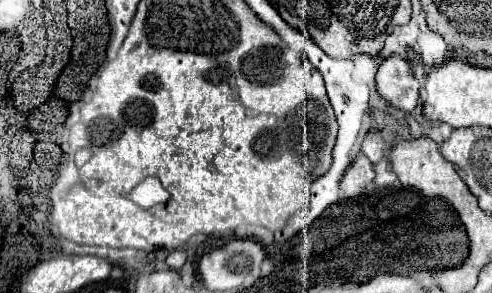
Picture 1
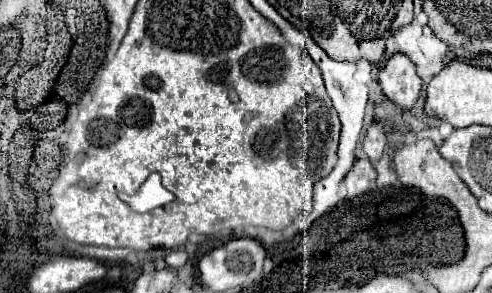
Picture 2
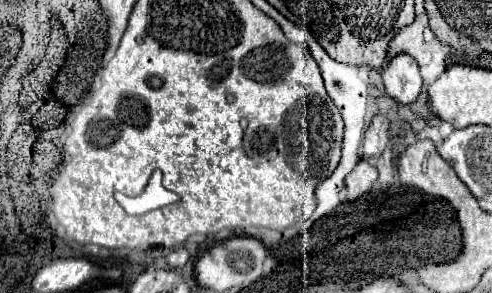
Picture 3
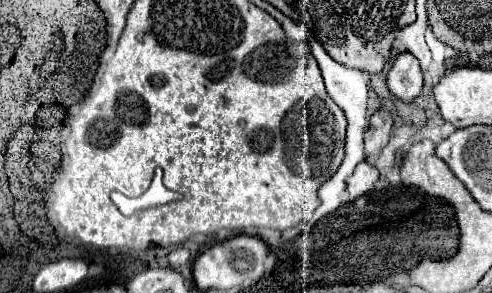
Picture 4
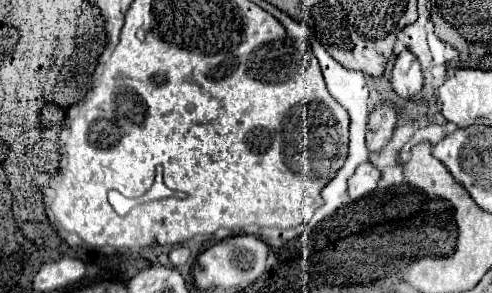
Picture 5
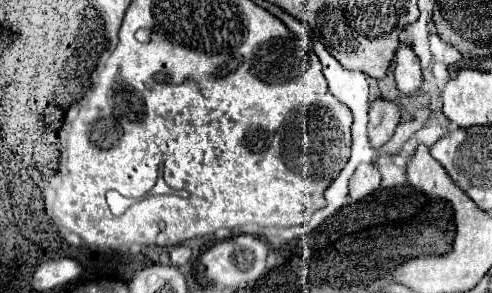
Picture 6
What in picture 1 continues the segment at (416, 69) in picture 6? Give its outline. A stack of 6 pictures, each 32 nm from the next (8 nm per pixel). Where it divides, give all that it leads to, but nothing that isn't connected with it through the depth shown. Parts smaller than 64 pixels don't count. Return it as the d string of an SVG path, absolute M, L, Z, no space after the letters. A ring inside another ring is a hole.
M392 54L390 58L386 58L376 74L376 84L378 84L378 92L380 96L390 102L392 106L404 110L404 112L412 112L416 102L418 102L418 90L420 90L420 82L414 76L412 64L398 56Z

